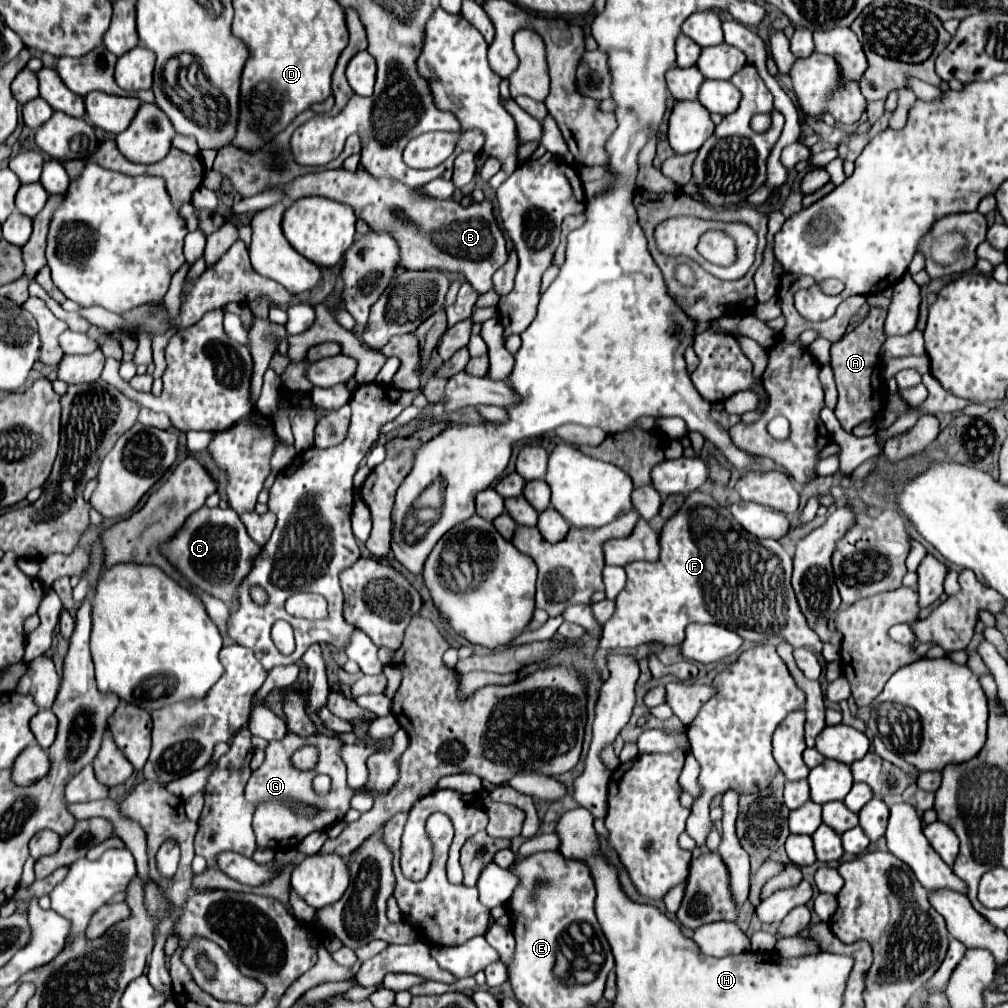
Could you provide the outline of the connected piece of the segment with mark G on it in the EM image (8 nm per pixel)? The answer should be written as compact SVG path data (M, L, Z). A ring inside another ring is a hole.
M285 735L281 741L271 741L269 747L265 749L265 761L263 765L253 771L247 787L245 787L245 799L249 803L261 803L257 805L253 813L253 831L257 837L257 847L267 847L267 849L289 849L297 847L301 839L305 839L313 831L325 831L329 825L341 821L349 809L349 801L353 797L353 789L347 787L345 781L345 763L339 757L339 747L343 745L341 739L327 737L327 735L315 735L313 739L297 739L297 735ZM313 745L319 751L317 765L309 769L307 773L297 773L295 765L291 763L291 757L297 749ZM317 773L327 773L333 779L331 793L325 797L317 797L311 787L311 779ZM303 803L305 807L317 809L315 815L299 815L293 805Z

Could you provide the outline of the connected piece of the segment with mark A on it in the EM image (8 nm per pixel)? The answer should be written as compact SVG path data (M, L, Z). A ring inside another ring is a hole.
M871 309L867 319L855 327L851 333L847 333L841 341L837 341L831 347L831 367L835 373L837 389L839 389L839 403L835 407L835 415L841 417L841 427L851 433L855 425L863 423L865 419L875 419L879 413L879 407L885 397L883 379L879 377L879 347L885 341L883 333L883 321L887 311L883 309Z

